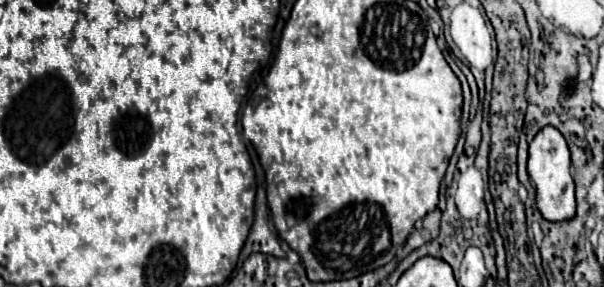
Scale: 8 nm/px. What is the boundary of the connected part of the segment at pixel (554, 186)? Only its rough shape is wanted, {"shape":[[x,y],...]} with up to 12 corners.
{"shape":[[548,125],[528,151],[544,219],[576,213],[570,151]]}

